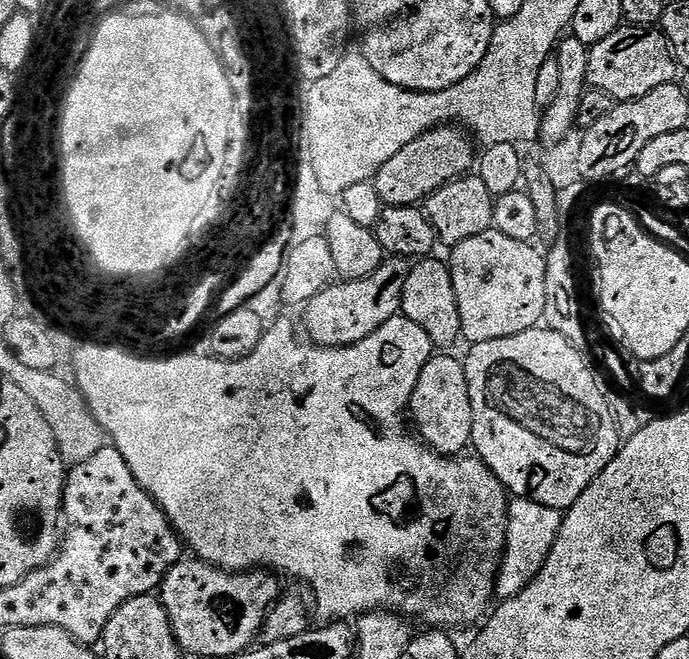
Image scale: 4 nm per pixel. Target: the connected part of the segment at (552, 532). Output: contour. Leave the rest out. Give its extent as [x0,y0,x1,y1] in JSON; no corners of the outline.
[498,498,564,597]

